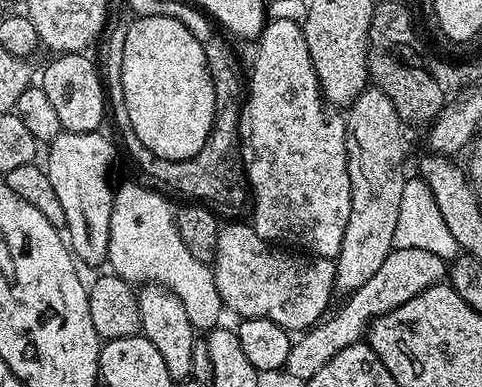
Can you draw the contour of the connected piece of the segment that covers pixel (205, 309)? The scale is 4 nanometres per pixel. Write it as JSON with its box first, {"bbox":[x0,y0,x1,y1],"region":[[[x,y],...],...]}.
{"bbox":[108,181,223,330],"region":[[[133,181],[116,186],[111,211],[108,268],[134,286],[145,287],[152,283],[174,293],[187,307],[194,330],[216,329],[222,324],[223,306],[212,268],[187,251],[187,243],[183,243],[177,230],[174,206],[169,206],[164,192],[153,189],[136,185]]]}

